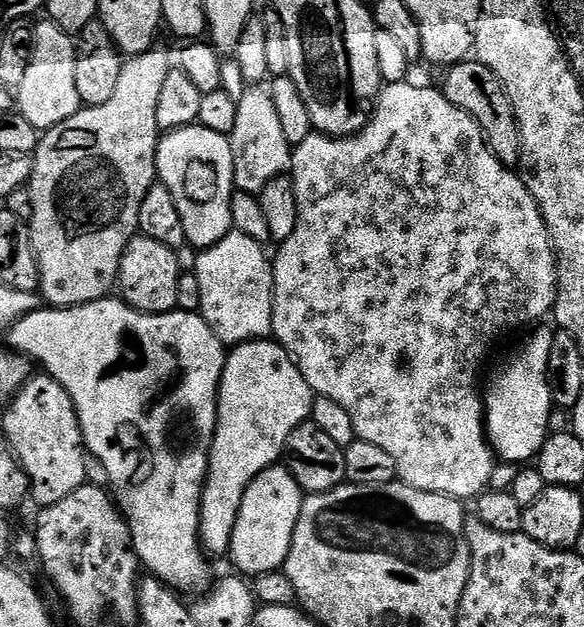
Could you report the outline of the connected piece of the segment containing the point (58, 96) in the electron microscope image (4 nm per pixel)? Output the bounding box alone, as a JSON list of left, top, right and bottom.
[17,20,83,132]

